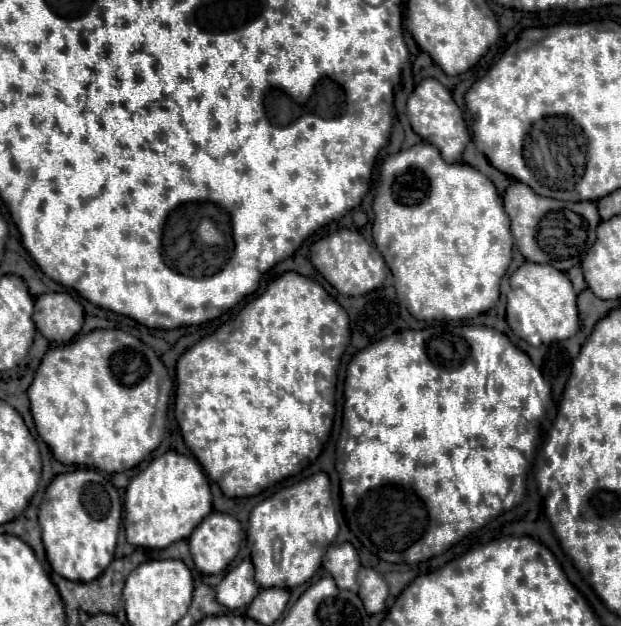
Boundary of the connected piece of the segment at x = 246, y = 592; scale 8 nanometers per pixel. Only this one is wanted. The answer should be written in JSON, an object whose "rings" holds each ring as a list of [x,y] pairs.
{"rings":[[[244,559],[220,581],[220,585],[216,587],[216,599],[228,609],[238,609],[250,605],[258,591],[260,587],[254,581],[254,565],[252,561]]]}

